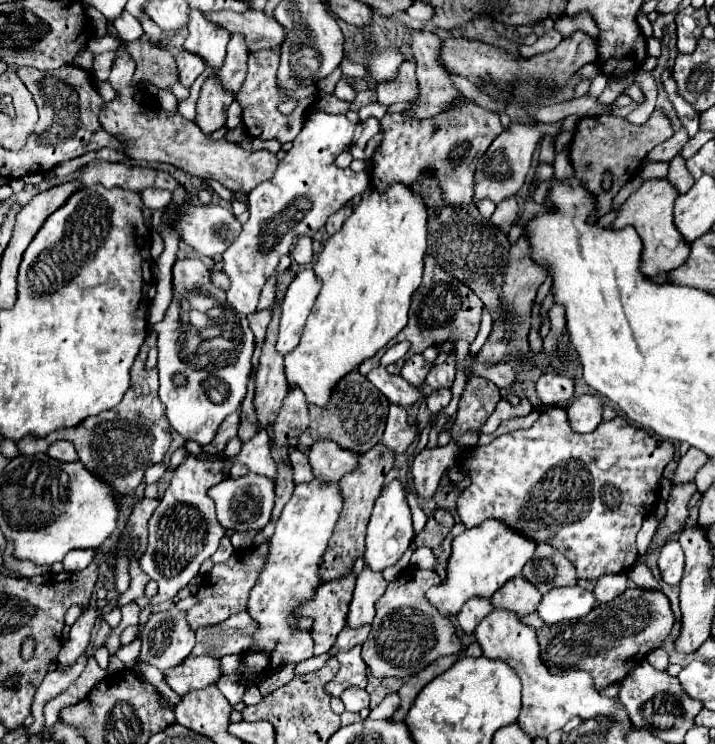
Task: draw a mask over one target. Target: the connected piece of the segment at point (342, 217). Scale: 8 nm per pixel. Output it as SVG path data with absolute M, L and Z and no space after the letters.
M343 208L343 210L339 210L339 212L335 212L333 216L329 216L329 220L327 220L327 234L335 234L341 226L343 226L343 222L347 220L347 216L351 214L351 210L347 210L347 208Z

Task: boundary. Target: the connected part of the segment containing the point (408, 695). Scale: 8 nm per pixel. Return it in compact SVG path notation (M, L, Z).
M445 656L445 658L437 660L435 664L429 664L429 666L427 666L425 670L421 670L419 674L411 676L411 678L397 690L399 698L401 698L401 704L399 704L399 708L395 710L395 714L393 714L391 718L387 718L387 720L389 720L389 722L401 722L401 720L407 716L407 712L409 712L411 704L415 702L417 694L421 692L421 688L423 688L425 684L429 684L435 676L439 676L439 674L443 674L447 668L451 668L457 658L459 658L459 656Z

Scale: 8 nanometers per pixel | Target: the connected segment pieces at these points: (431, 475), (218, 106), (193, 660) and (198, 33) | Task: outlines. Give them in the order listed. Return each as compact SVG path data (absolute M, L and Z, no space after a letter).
M457 444L423 448L413 460L413 478L421 498L429 498L435 494L441 476L447 468L459 466L461 462L461 448Z
M211 76L201 86L201 96L197 100L197 126L205 134L223 128L227 120L227 108L235 100L235 92L229 92L219 76Z
M189 656L181 668L173 668L169 676L165 676L167 684L181 696L185 696L191 690L203 690L211 684L217 684L221 680L221 664L217 658L211 656Z
M195 8L191 10L191 20L187 24L187 30L189 34L185 40L185 50L203 56L207 66L219 68L227 54L227 42L231 38L229 32L219 24L207 20L205 12Z

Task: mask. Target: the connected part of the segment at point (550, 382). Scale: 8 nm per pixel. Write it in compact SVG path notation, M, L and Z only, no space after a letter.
M541 376L537 382L537 396L545 406L569 402L573 396L573 380L567 376Z

